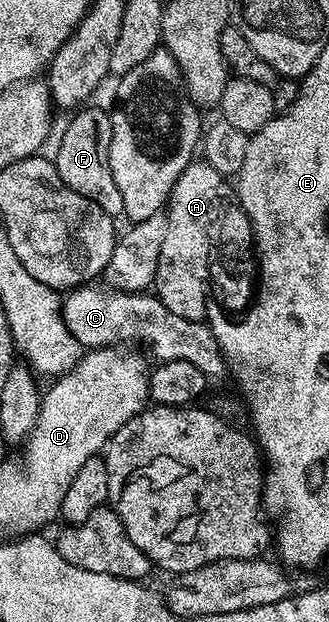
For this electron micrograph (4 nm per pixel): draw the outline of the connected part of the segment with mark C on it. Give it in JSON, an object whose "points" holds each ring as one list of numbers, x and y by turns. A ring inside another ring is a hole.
{"points":[[84,285,66,292,62,296,62,314,65,325,83,349,97,347,118,347,132,345,131,343,147,343,147,347,156,355,159,363,165,361,189,361,189,365,197,365,201,373,215,377,225,371,223,350,217,345,210,327,206,322,185,321,185,317,177,317,177,313,169,313,159,296,154,293,132,293,129,291,114,291,106,285]]}

